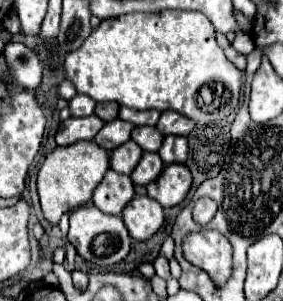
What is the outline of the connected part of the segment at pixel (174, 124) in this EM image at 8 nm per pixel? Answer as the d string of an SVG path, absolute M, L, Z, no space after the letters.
M164 111L156 123L156 129L162 135L188 135L194 129L194 121L176 113L176 111Z

